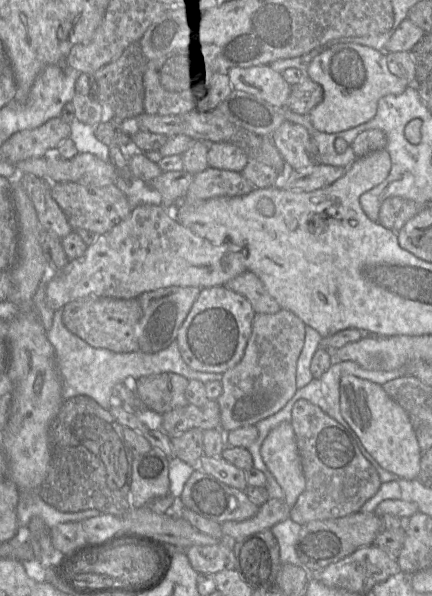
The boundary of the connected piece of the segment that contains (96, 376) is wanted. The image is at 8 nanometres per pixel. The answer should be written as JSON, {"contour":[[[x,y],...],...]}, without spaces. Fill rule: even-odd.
{"contour":[[[63,310],[54,312],[52,326],[47,332],[48,339],[54,347],[57,367],[62,380],[62,398],[87,396],[96,401],[102,408],[109,410],[115,401],[115,386],[125,382],[136,381],[140,377],[161,373],[175,373],[189,381],[198,380],[203,384],[210,381],[221,381],[221,373],[199,372],[192,370],[182,359],[178,342],[174,340],[166,349],[156,353],[141,351],[116,353],[104,348],[94,348],[77,335],[69,331],[63,323]]]}

